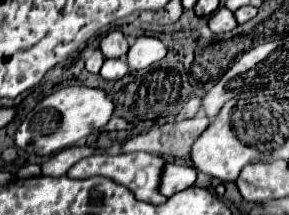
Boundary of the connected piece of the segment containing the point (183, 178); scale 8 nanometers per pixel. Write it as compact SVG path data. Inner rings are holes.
M169 162L163 170L163 176L161 176L161 194L163 196L173 196L185 188L191 188L197 180L197 170L189 164L175 164L175 162Z

